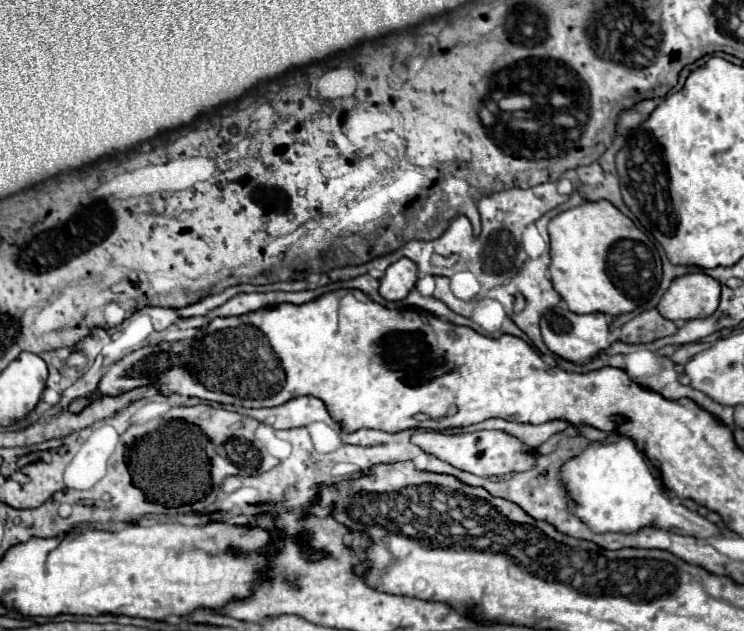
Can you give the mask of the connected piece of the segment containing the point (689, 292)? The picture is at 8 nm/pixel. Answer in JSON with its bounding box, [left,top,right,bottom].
[657,274,721,320]

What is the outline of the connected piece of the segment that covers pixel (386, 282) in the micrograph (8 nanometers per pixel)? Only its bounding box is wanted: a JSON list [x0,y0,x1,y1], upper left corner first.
[379,258,417,302]

